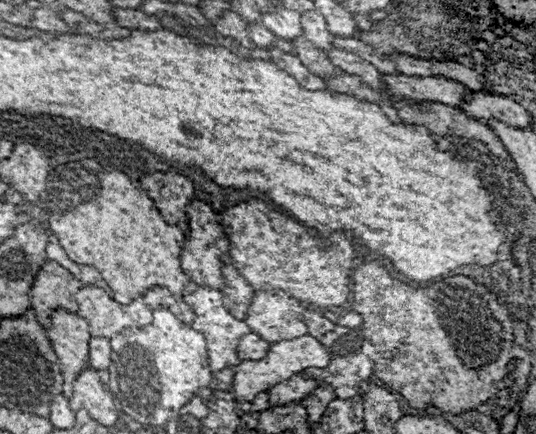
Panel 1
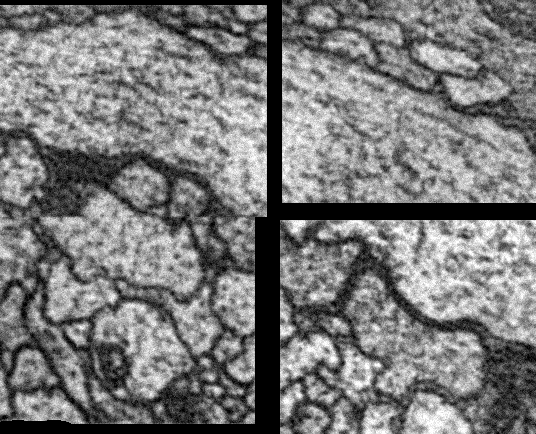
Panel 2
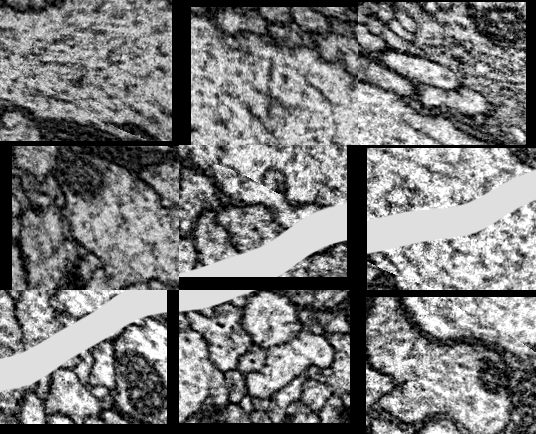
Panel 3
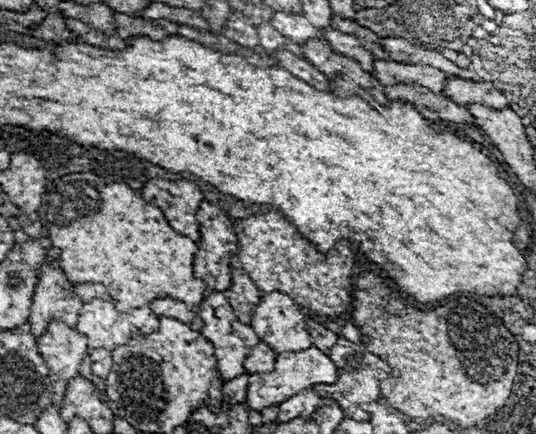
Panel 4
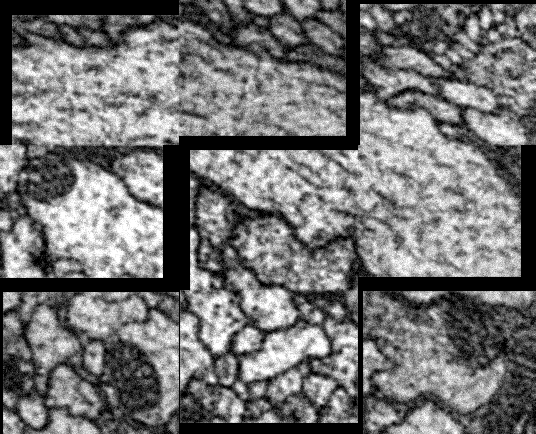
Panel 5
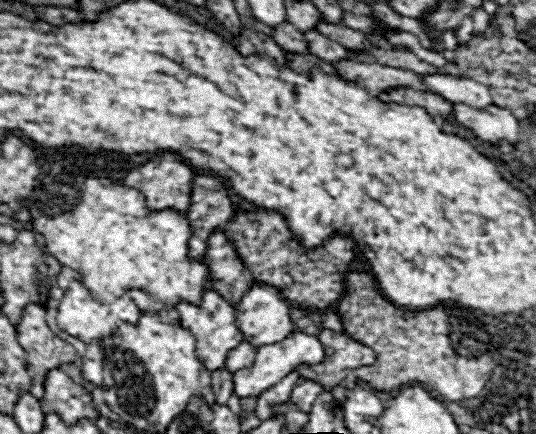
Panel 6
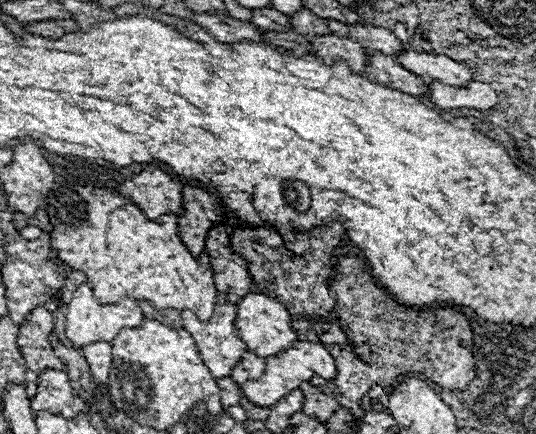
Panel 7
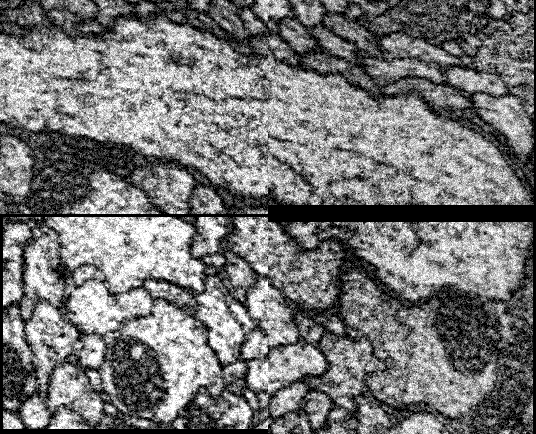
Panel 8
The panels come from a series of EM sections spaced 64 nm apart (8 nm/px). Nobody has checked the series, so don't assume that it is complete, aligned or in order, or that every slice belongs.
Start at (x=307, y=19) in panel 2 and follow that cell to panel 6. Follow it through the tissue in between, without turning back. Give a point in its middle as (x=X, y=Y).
(x=319, y=45)

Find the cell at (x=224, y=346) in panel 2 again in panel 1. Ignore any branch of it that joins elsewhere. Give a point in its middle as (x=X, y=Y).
(x=252, y=348)

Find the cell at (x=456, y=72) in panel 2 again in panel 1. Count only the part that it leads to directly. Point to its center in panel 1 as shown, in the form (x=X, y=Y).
(x=483, y=107)

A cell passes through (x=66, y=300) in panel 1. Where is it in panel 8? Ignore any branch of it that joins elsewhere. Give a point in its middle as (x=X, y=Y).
(x=45, y=279)

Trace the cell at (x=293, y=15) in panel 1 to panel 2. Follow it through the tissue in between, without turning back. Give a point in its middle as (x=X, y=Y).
(x=249, y=11)

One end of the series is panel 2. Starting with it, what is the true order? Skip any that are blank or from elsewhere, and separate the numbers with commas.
2, 7, 3, 6, 5, 8, 4, 1

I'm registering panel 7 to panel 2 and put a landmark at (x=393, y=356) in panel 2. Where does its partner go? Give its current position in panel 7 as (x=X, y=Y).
(x=376, y=342)

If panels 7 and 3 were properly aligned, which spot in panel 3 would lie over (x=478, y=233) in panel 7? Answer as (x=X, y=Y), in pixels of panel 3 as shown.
(x=495, y=255)

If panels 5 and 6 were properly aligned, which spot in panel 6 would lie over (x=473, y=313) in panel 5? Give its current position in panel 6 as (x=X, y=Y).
(x=465, y=311)

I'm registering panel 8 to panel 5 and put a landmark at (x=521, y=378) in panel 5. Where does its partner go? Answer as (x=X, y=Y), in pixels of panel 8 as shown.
(x=510, y=381)

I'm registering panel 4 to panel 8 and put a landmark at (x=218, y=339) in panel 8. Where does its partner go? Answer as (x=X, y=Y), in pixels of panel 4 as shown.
(x=218, y=355)

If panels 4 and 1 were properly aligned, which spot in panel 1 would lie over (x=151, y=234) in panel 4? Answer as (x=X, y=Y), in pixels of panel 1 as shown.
(x=143, y=224)

